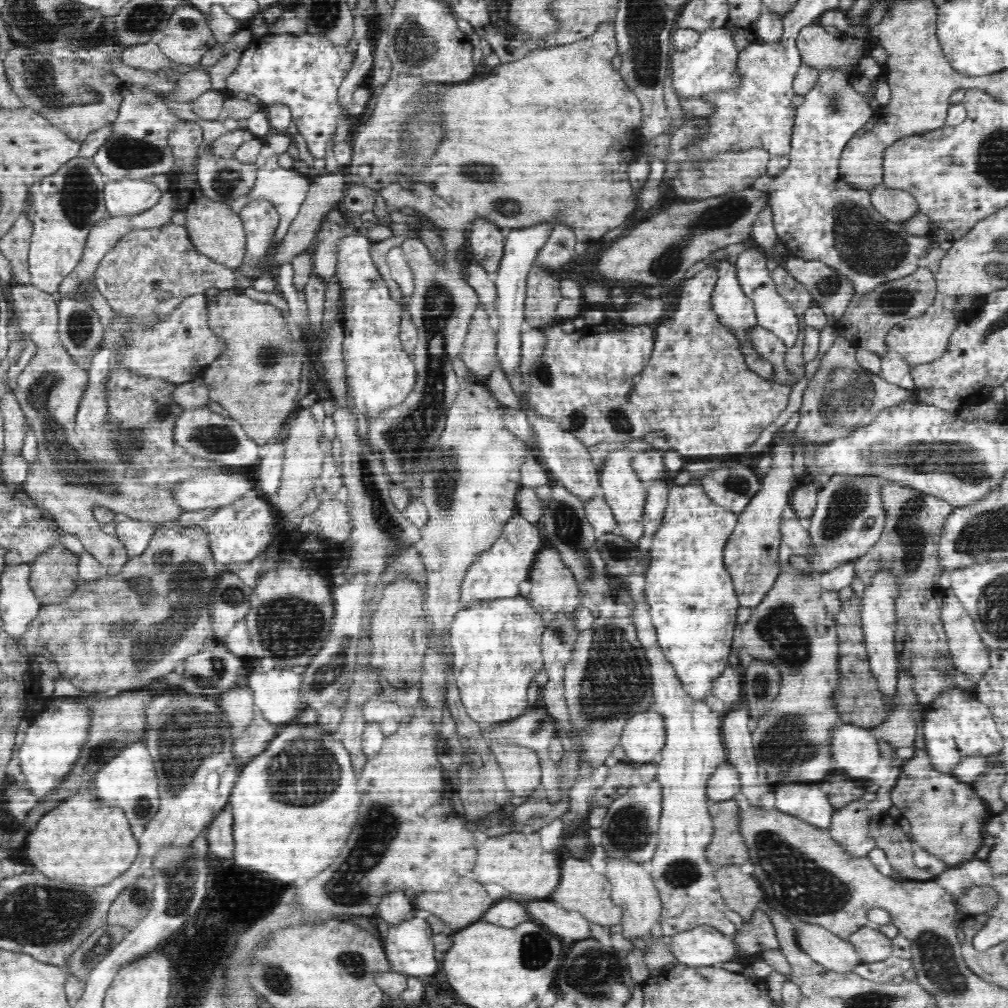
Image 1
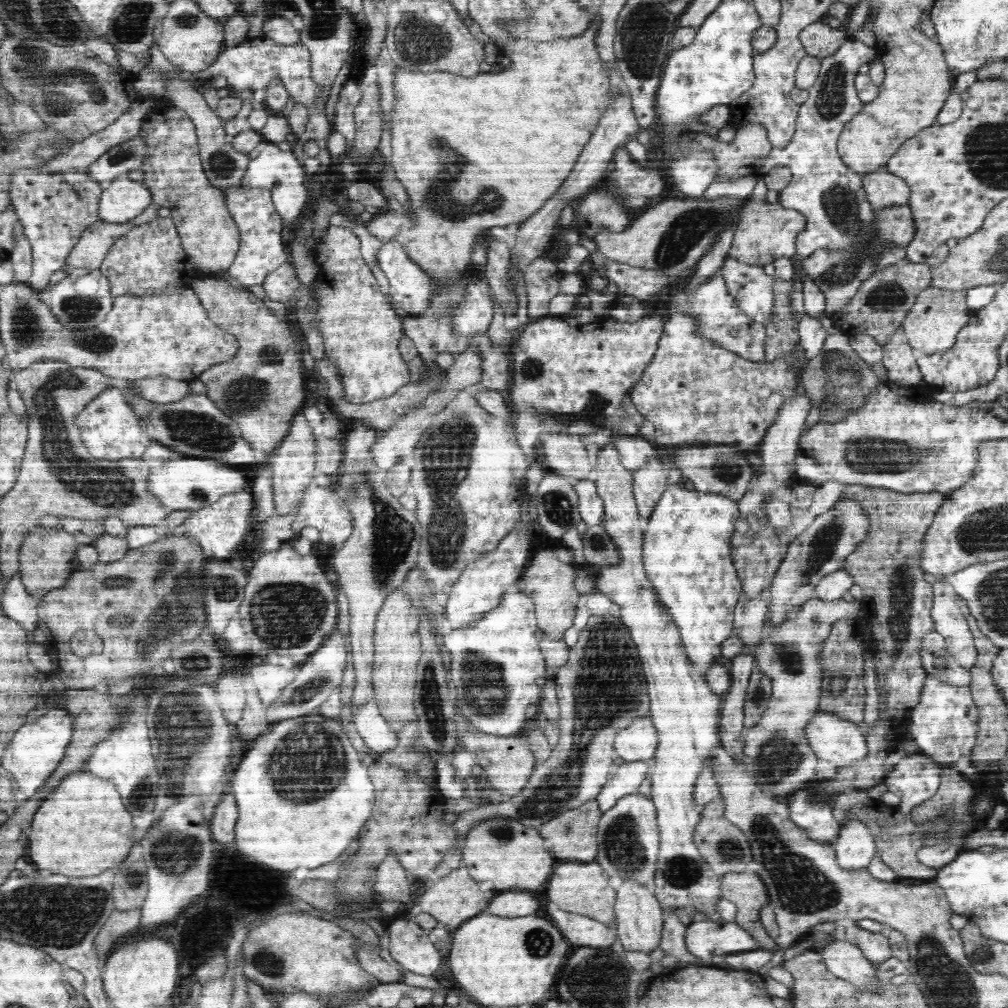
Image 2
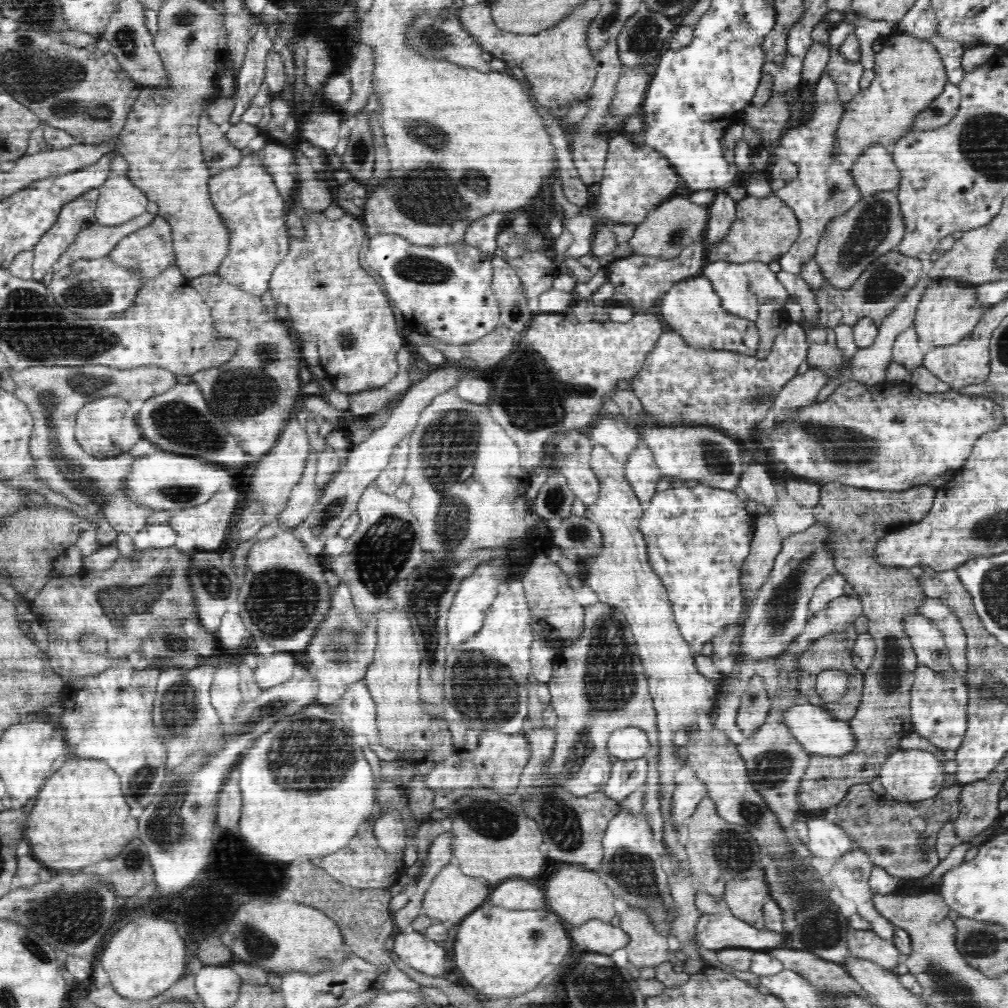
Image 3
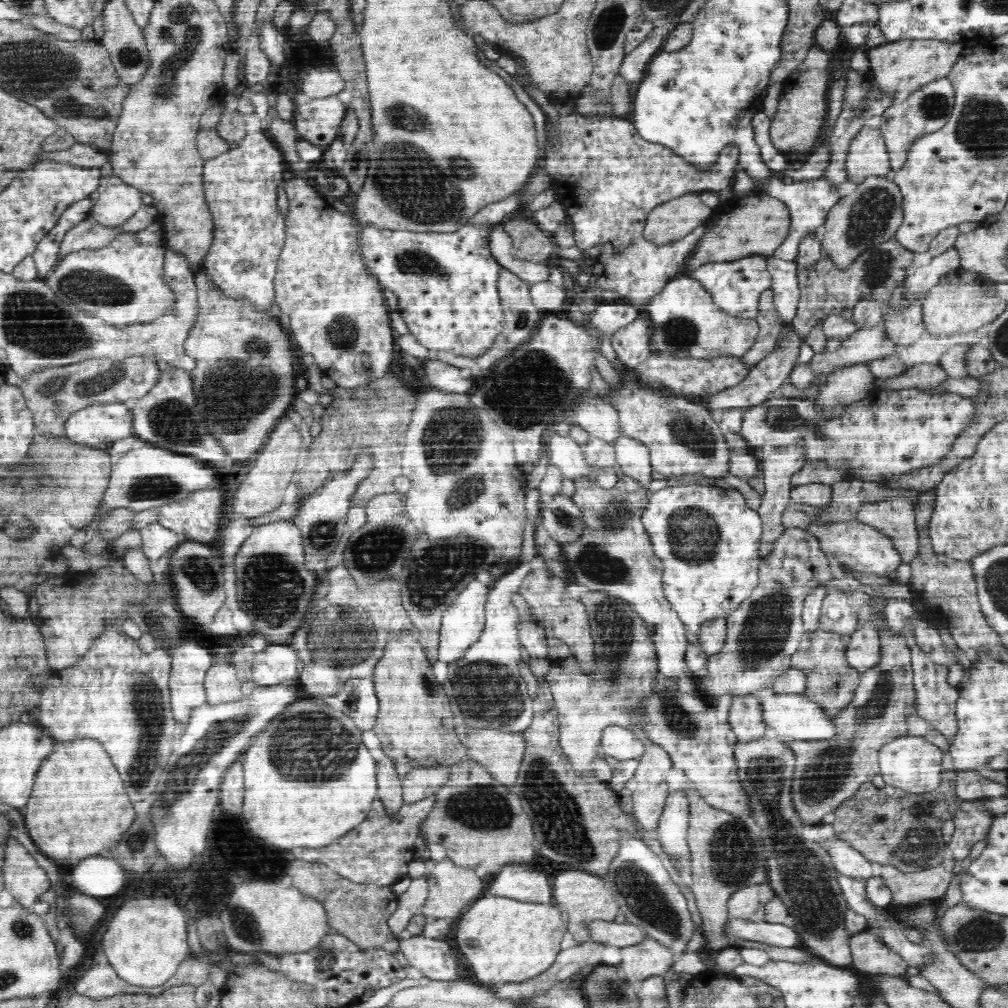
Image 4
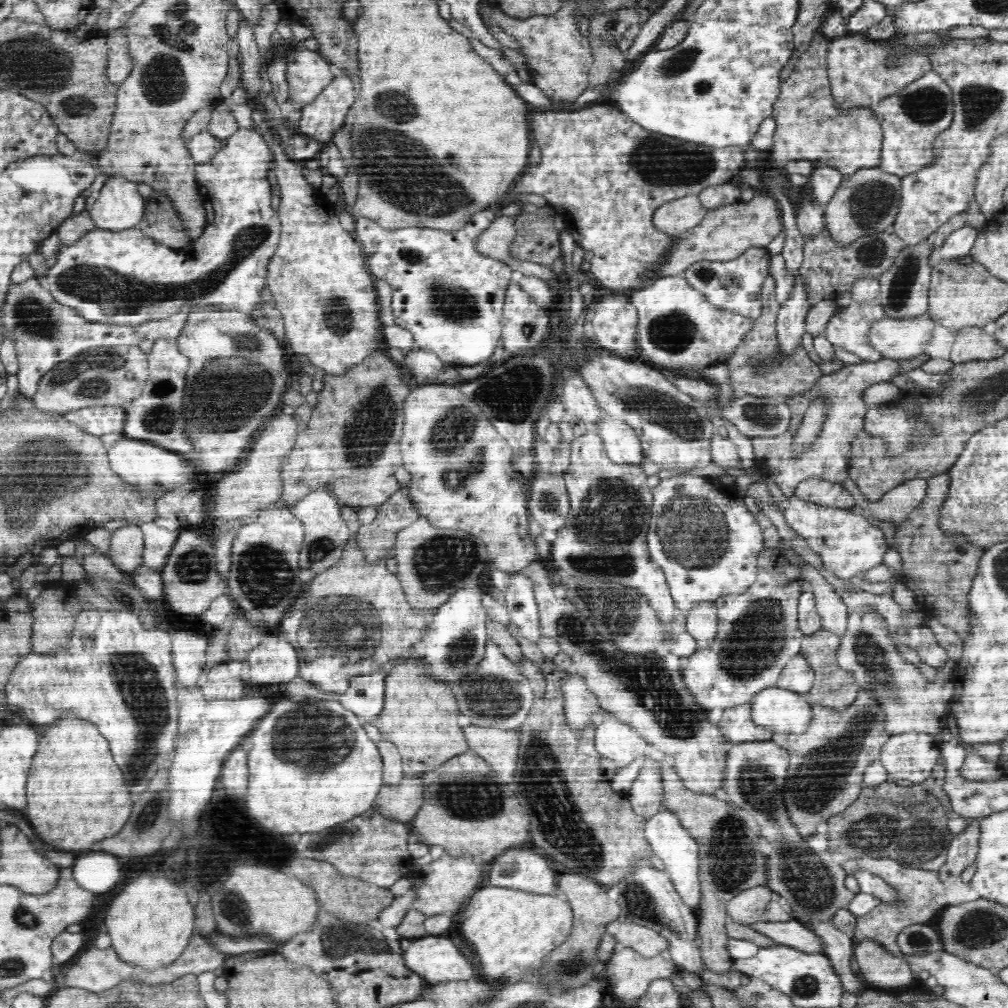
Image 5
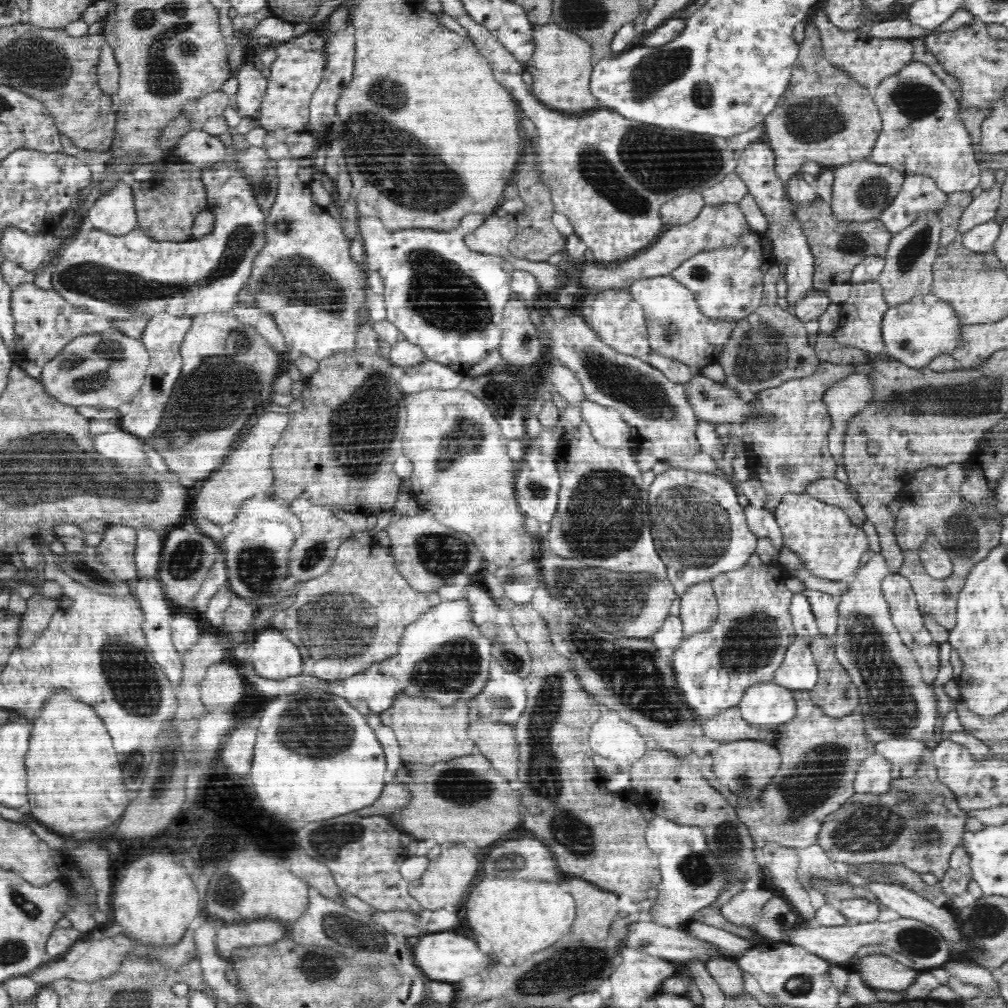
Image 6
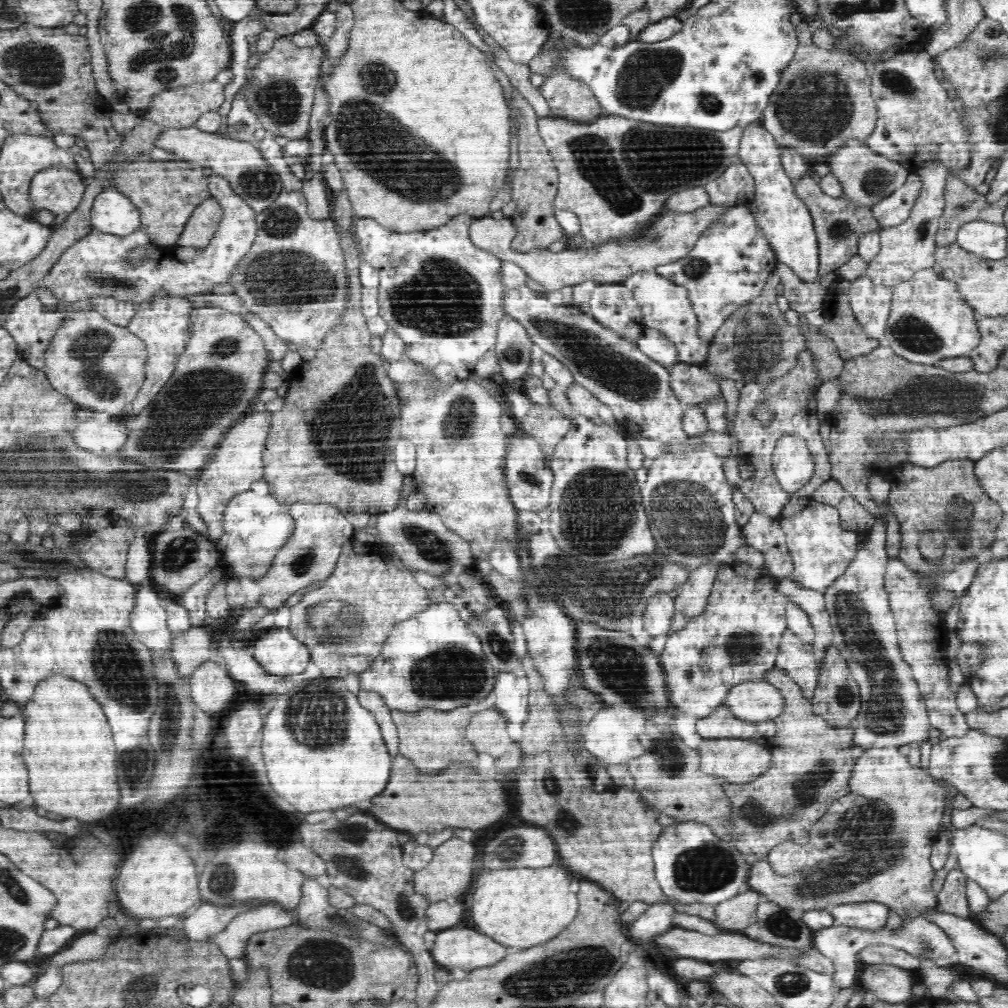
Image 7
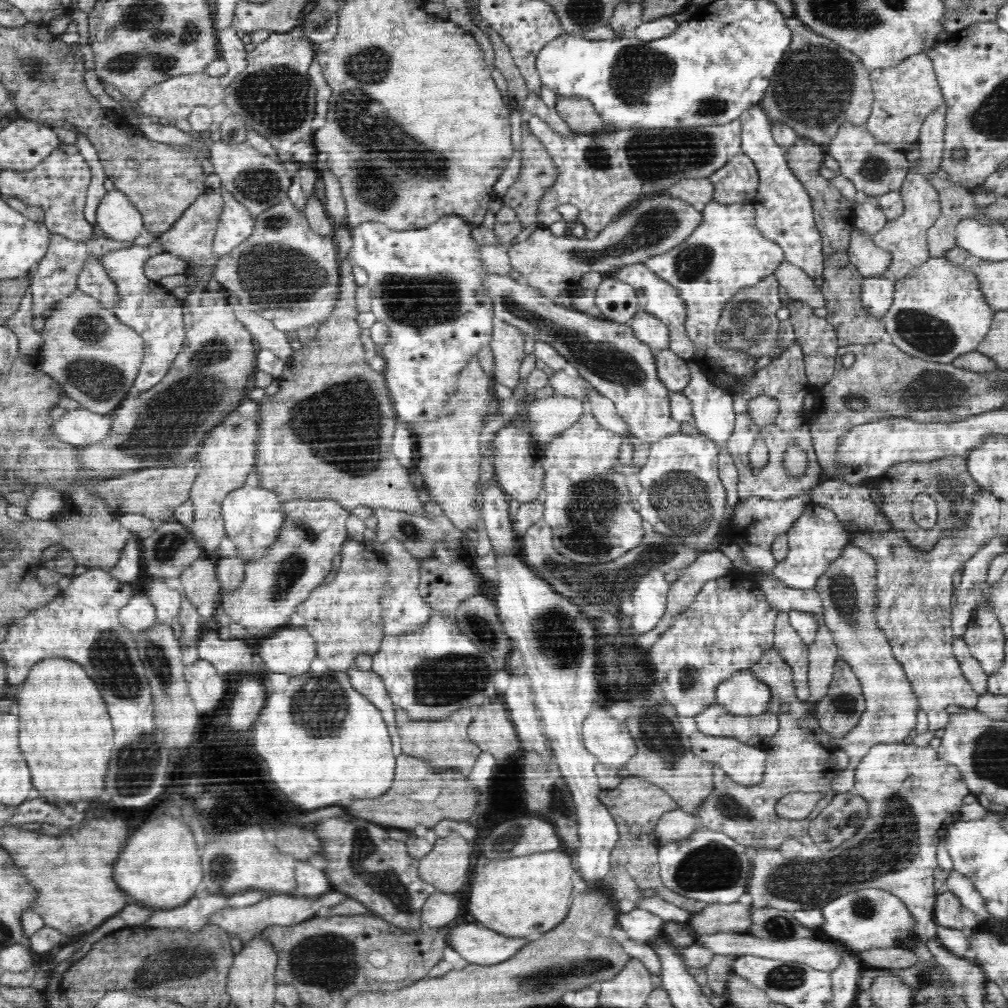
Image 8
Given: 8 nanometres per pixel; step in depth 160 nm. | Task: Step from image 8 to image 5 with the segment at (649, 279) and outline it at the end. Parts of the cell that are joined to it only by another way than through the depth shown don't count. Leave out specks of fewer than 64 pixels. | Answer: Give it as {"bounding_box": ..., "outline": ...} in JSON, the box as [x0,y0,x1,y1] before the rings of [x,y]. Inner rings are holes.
{"bounding_box":[627,273,754,371],"outline":[[[682,273],[655,277],[644,287],[627,294],[639,318],[637,346],[655,367],[670,367],[676,371],[700,370],[726,363],[754,326],[754,319],[710,305]]]}

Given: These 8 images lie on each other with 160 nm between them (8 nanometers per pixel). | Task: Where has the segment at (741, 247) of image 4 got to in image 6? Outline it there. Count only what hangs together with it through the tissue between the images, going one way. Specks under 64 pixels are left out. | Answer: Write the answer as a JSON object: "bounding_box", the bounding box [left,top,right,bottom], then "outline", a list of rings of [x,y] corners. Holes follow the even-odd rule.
{"bounding_box":[576,203,751,291],"outline":[[[738,203],[723,205],[708,205],[700,211],[700,214],[692,222],[675,223],[672,228],[662,234],[662,238],[648,250],[640,251],[640,254],[624,259],[616,266],[600,266],[600,264],[586,264],[584,268],[576,270],[576,278],[580,285],[590,286],[594,290],[619,290],[629,291],[630,286],[638,279],[653,278],[671,274],[686,260],[693,258],[703,251],[714,251],[715,248],[734,247],[739,242],[743,231],[751,231]]]}

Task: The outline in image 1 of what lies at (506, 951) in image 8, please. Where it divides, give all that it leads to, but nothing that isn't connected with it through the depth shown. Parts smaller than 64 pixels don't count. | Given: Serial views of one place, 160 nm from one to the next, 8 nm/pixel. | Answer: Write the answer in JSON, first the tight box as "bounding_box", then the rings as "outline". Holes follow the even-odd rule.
{"bounding_box":[383,916,440,977],"outline":[[[415,916],[389,927],[383,947],[391,970],[408,977],[434,974],[440,957],[435,954],[433,936],[428,921]]]}

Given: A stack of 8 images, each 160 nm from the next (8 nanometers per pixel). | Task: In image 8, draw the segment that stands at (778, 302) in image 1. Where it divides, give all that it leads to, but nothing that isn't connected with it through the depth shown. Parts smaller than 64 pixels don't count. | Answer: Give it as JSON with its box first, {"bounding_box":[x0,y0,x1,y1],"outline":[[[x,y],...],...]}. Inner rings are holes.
{"bounding_box":[645,200,785,395],"outline":[[[714,200],[702,209],[703,219],[693,234],[672,251],[655,255],[645,263],[659,278],[674,286],[679,297],[686,304],[686,332],[694,343],[695,356],[692,362],[702,368],[702,373],[713,378],[730,378],[730,386],[724,390],[731,395],[742,394],[742,388],[754,380],[754,366],[758,358],[746,354],[745,350],[724,350],[715,337],[718,320],[727,304],[746,286],[754,286],[773,273],[785,262],[782,248],[766,239],[755,222],[755,209],[748,202],[744,204],[722,204]]]}

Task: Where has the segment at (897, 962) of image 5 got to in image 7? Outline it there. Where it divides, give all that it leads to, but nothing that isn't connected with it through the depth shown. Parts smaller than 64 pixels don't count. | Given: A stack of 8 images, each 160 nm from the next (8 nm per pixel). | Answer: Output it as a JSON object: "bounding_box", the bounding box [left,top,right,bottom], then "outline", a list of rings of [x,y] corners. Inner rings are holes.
{"bounding_box":[858,965,914,1004],"outline":[[[868,965],[858,983],[872,990],[871,996],[878,996],[878,1001],[884,1000],[884,1002],[894,1002],[894,1004],[908,1002],[914,986],[909,970],[892,965]]]}

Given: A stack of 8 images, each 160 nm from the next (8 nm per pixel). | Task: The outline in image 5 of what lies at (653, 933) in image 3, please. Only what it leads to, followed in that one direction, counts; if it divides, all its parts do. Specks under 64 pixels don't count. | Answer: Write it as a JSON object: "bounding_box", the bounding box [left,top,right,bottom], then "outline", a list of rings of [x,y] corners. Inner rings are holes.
{"bounding_box":[609,947,677,1004],"outline":[[[618,947],[609,955],[609,958],[613,963],[613,976],[615,978],[609,998],[612,1000],[612,996],[614,996],[616,1004],[630,1004],[636,1001],[637,998],[646,994],[652,981],[656,981],[659,978],[668,979],[677,970],[675,962],[665,953],[646,958],[632,948]]]}

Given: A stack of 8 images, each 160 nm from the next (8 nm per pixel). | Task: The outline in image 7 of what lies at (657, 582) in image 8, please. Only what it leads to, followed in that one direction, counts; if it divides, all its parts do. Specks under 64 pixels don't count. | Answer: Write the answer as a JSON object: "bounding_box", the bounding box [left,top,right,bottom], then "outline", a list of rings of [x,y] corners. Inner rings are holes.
{"bounding_box":[644,593,674,638],"outline":[[[668,593],[656,594],[648,600],[648,606],[644,608],[646,614],[644,618],[644,628],[648,632],[650,638],[655,636],[668,636],[670,626],[672,626],[672,618],[674,618],[674,599]]]}

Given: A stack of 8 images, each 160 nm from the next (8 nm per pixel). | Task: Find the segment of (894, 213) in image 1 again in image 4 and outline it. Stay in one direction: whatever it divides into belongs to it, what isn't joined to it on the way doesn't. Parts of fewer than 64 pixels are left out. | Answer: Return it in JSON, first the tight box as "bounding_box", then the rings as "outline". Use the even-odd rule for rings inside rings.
{"bounding_box":[846,125,891,185],"outline":[[[865,125],[858,130],[846,154],[846,172],[855,185],[870,175],[891,178],[890,155],[880,129]]]}

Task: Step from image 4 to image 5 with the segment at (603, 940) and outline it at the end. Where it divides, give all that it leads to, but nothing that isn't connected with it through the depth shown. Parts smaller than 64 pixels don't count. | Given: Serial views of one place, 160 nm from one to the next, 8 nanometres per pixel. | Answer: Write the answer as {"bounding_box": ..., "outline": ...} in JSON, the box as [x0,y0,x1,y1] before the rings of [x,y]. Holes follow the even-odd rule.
{"bounding_box":[605,919,668,958],"outline":[[[618,919],[605,926],[605,932],[616,939],[618,947],[634,949],[646,958],[657,954],[667,954],[668,943],[653,930],[632,922],[622,923]]]}

